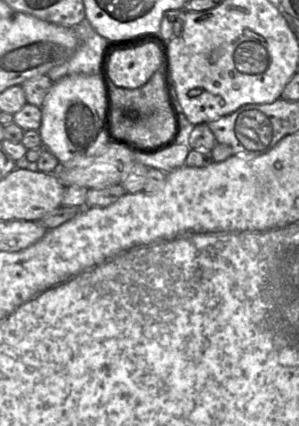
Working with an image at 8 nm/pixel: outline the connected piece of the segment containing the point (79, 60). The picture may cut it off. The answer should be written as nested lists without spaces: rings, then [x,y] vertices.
[[[86,19],[74,27],[66,28],[73,29],[77,38],[77,50],[69,60],[53,67],[46,75],[53,82],[70,74],[97,75],[101,52],[107,40]]]

